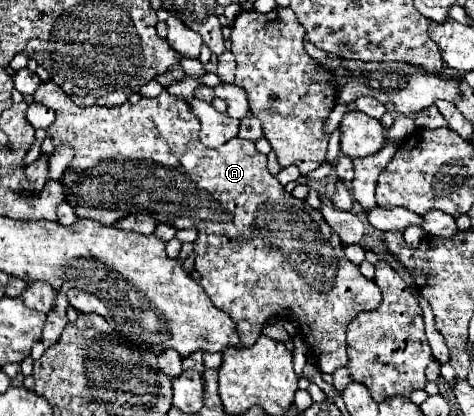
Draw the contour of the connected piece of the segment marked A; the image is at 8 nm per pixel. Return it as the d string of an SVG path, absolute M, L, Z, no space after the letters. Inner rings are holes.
M48 80L48 82L42 82L40 88L34 92L34 102L40 102L40 104L44 104L44 106L48 106L48 108L52 108L56 112L56 120L48 128L48 134L54 138L54 146L72 144L76 148L76 156L70 162L70 166L66 168L62 182L66 186L66 202L74 206L78 218L90 218L90 220L98 220L100 224L112 226L120 218L124 218L124 214L128 214L128 212L142 212L142 214L150 214L158 222L170 224L174 228L190 228L190 222L196 224L198 238L194 242L194 254L196 254L194 268L200 274L200 284L206 290L206 294L210 296L210 300L232 318L232 322L234 322L234 326L238 330L242 346L252 346L258 340L258 336L262 332L262 324L266 320L272 320L272 318L288 320L288 318L292 318L299 323L308 345L314 350L316 362L318 362L322 372L332 374L336 368L346 366L346 362L348 362L348 358L346 358L346 326L350 324L350 320L358 312L374 310L380 304L380 288L374 284L374 280L368 280L366 276L362 276L358 266L354 266L346 258L344 246L342 246L338 234L328 226L328 222L324 220L322 212L312 208L306 200L300 200L300 198L294 198L292 194L288 194L284 190L284 186L268 172L266 156L256 150L254 142L236 136L234 140L228 140L220 148L206 148L198 140L200 120L194 116L194 112L190 112L190 104L186 100L170 96L166 90L158 98L142 98L138 104L126 102L126 104L120 104L120 106L114 106L114 108L106 108L106 106L86 106L86 108L82 108L82 106L76 106L74 100L70 100L70 96L66 96L66 92L62 92L58 88L58 84Z

